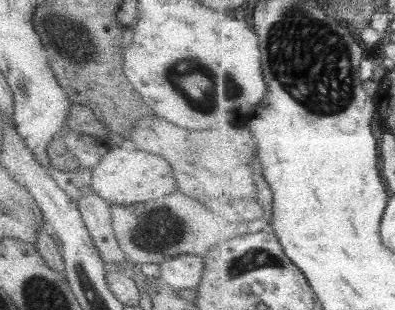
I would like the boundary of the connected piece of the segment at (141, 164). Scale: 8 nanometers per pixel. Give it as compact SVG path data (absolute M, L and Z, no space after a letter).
M126 146L111 147L93 169L91 189L108 205L130 205L164 197L176 189L170 162L158 154Z

